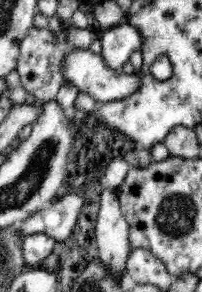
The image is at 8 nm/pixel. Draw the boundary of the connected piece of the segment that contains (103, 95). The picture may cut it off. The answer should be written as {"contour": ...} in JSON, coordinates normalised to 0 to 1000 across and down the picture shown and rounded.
{"contour":[[[446,171],[351,182],[322,202],[307,243],[327,257],[327,281],[351,281],[366,295],[381,295],[391,315],[446,322],[490,356],[634,336],[703,301],[703,264],[683,250],[624,253],[584,240],[554,240],[515,223],[505,185],[465,188]]]}

